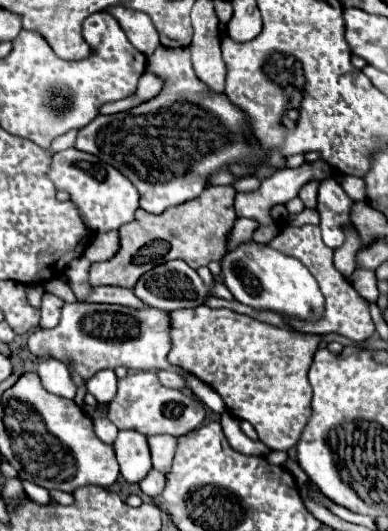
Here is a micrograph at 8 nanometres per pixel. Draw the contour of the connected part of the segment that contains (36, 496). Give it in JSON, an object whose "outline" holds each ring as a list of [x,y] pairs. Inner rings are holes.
{"outline":[[[21,481],[25,493],[28,493],[28,497],[34,502],[45,505],[50,501],[50,493],[47,489],[38,485],[32,485],[30,481]]]}

